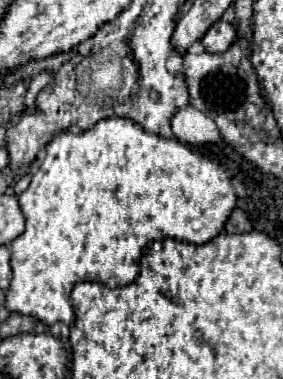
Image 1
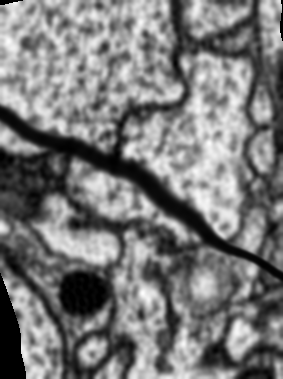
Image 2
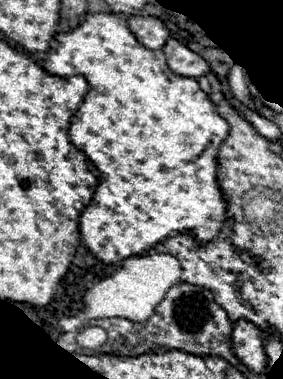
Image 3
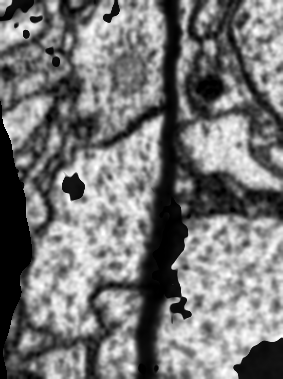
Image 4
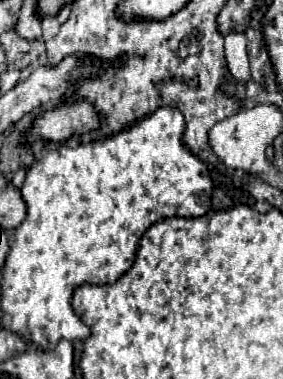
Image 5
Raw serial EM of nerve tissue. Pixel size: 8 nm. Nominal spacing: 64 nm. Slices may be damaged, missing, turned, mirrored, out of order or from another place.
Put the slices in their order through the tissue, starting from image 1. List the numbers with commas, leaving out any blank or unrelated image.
1, 2, 3, 4, 5

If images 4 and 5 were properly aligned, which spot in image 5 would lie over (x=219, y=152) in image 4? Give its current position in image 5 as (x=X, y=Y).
(x=236, y=153)

